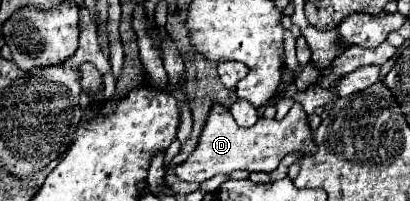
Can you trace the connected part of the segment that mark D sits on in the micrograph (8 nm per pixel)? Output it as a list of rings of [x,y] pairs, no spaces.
[[[299,102],[293,104],[293,108],[289,110],[289,114],[283,120],[259,118],[259,122],[251,128],[237,126],[231,112],[225,106],[215,104],[209,112],[199,146],[187,158],[187,162],[183,162],[181,166],[175,168],[175,174],[181,180],[201,184],[217,174],[231,174],[235,170],[273,172],[287,154],[305,156],[305,154],[315,154],[315,152],[317,152],[317,144],[313,140],[313,130],[311,130],[307,114]]]

